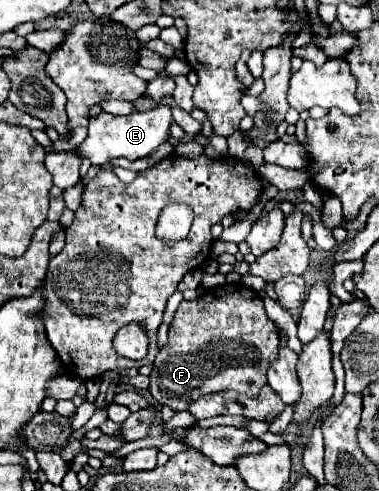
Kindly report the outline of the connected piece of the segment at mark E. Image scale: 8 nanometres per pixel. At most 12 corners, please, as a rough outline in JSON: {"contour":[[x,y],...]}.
{"contour":[[171,107],[89,119],[77,153],[93,165],[151,155],[171,135]]}

